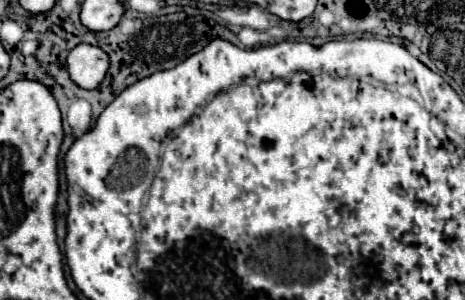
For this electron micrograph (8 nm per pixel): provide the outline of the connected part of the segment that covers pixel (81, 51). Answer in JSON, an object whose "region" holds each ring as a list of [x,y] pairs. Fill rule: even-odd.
{"region":[[[78,45],[68,55],[70,79],[82,89],[96,89],[110,67],[110,57],[96,45]]]}

